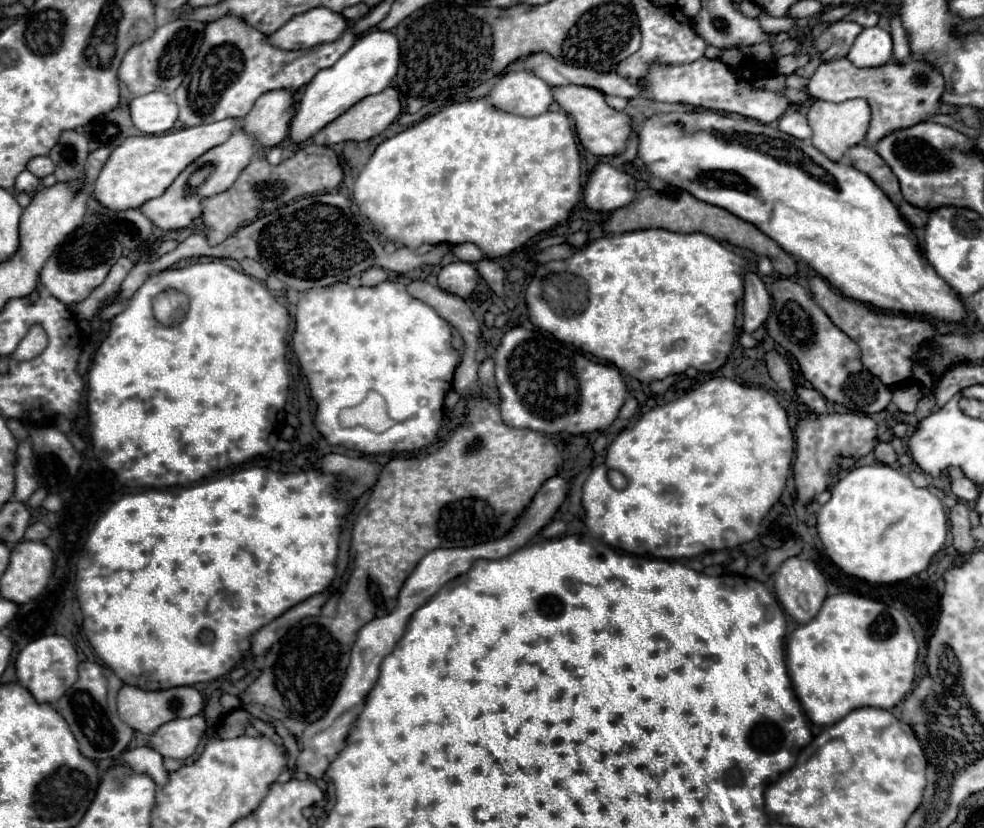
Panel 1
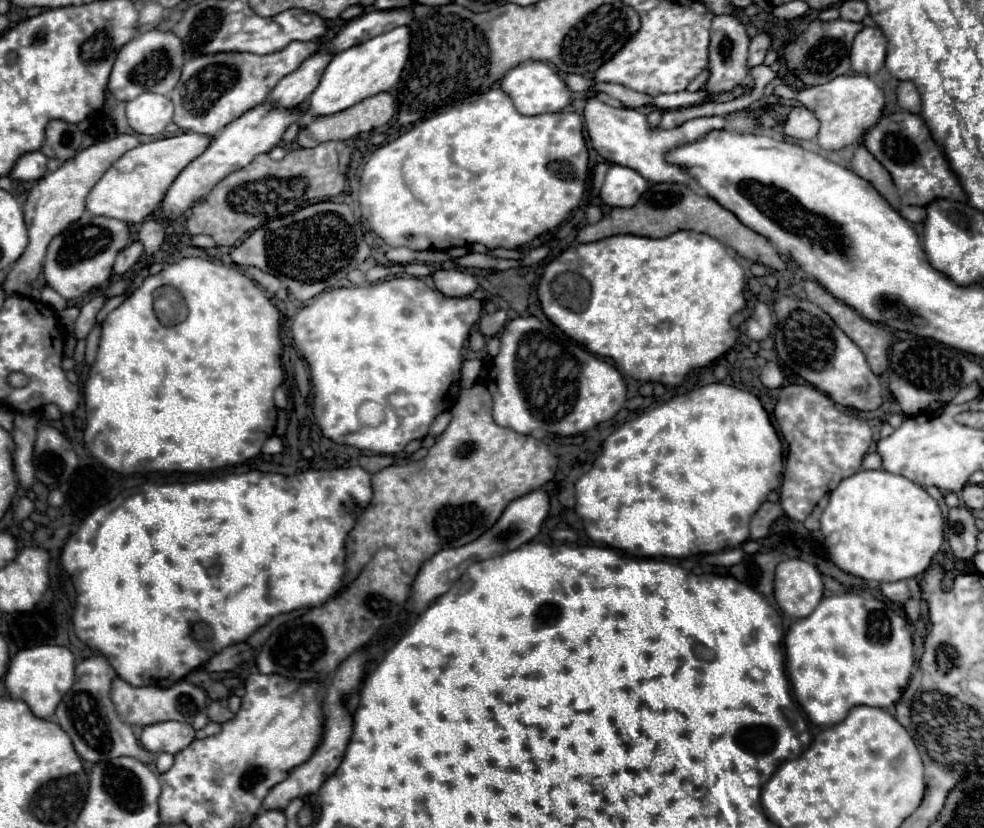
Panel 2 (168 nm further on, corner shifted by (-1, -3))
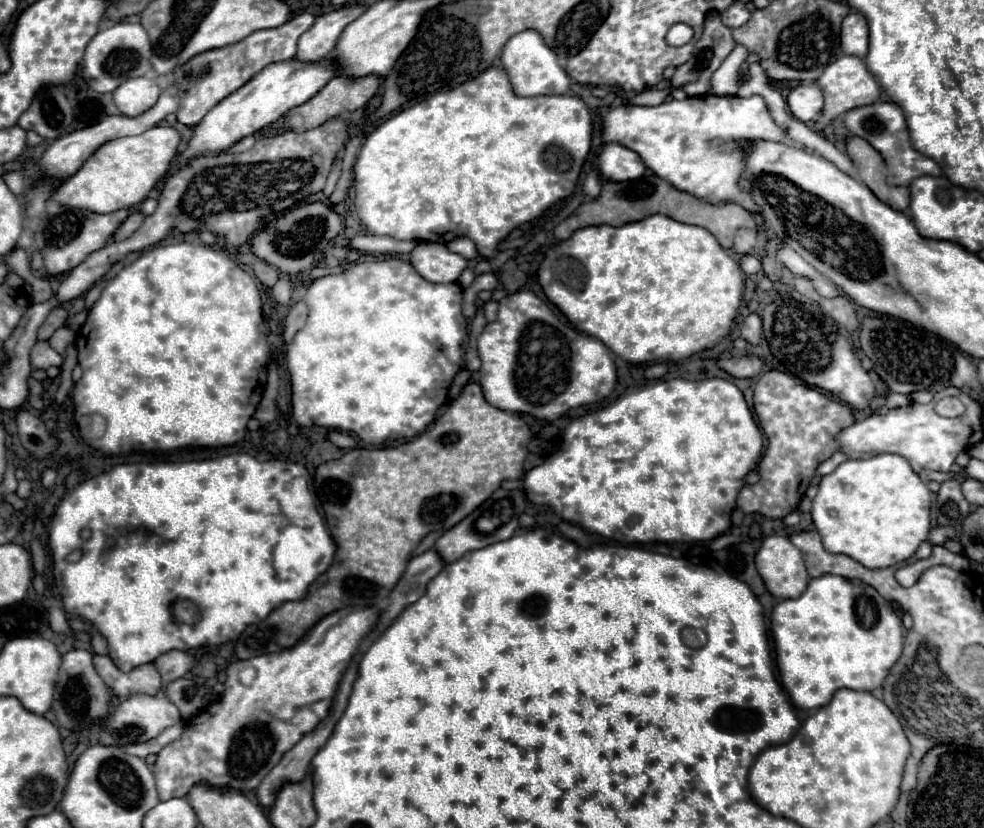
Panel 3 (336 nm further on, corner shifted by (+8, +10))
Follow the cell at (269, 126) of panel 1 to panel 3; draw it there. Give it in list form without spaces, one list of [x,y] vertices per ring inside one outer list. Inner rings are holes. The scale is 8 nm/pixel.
[[[355,3],[355,5],[345,5],[345,7],[339,7],[331,13],[317,17],[315,25],[299,37],[297,59],[321,61],[321,59],[329,57],[331,51],[335,49],[337,39],[343,33],[343,29],[351,21],[355,21],[365,9],[367,7],[363,3]]]

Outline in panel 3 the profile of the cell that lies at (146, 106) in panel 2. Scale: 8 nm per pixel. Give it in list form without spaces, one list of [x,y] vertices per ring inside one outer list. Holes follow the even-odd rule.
[[[149,77],[127,79],[117,91],[113,91],[113,101],[117,109],[127,117],[137,117],[145,113],[159,99],[161,87]]]

